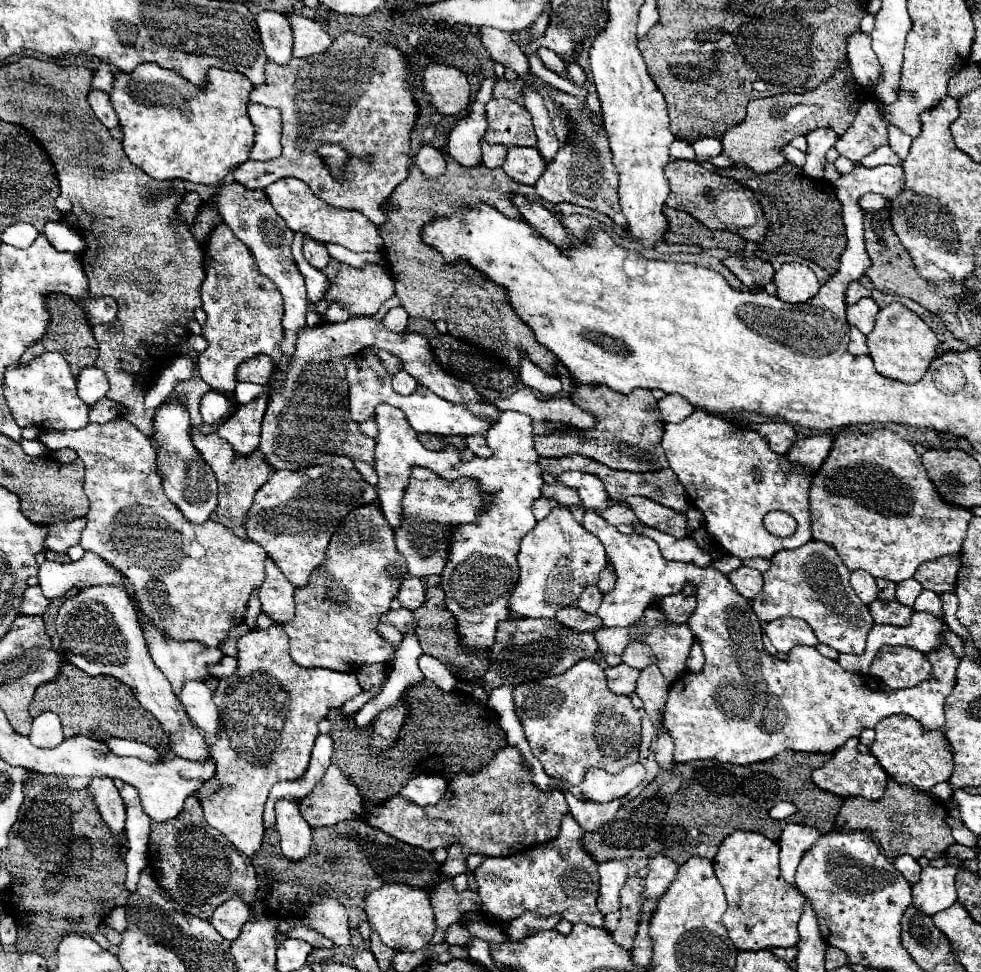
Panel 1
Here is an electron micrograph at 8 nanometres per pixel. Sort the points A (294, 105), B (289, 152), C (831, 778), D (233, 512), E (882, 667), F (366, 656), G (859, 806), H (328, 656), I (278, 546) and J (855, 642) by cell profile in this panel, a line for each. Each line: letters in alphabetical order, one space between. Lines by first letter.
A B
C
D
E
F H
G
I
J

